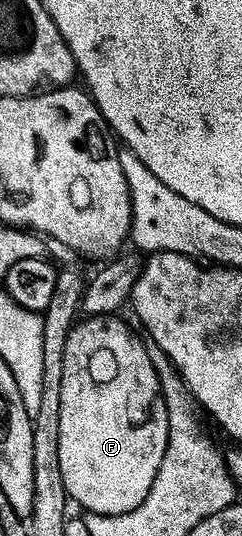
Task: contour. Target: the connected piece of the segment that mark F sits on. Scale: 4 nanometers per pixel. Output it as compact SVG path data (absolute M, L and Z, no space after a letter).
M96 314L82 319L76 326L72 325L67 332L67 343L64 350L64 382L61 384L60 404L60 438L59 458L61 476L64 478L64 488L67 497L72 503L80 502L84 511L92 514L124 514L141 500L149 492L153 480L157 476L157 468L161 468L161 460L165 456L167 447L167 409L163 395L159 393L159 377L153 368L153 364L147 355L147 346L137 335L131 334L131 330L115 314Z

